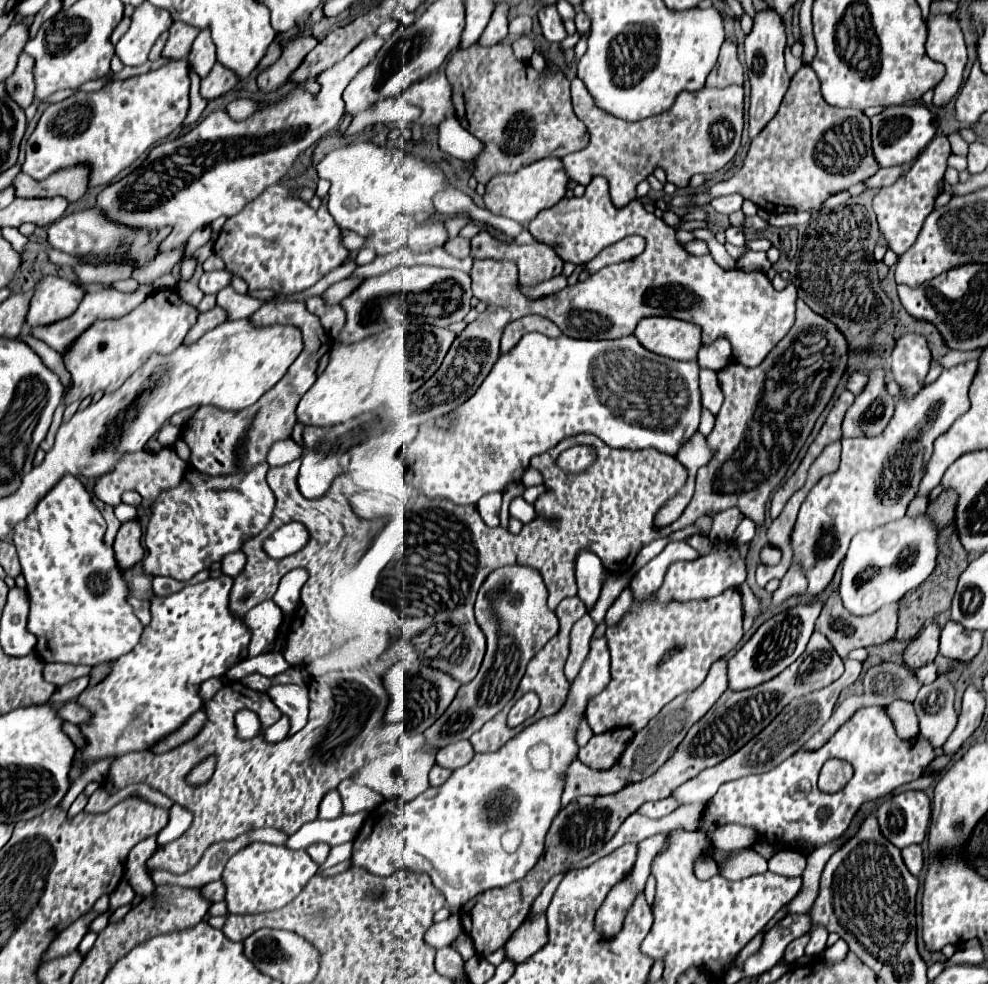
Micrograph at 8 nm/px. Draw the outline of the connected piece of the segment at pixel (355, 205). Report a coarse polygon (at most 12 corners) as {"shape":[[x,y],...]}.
{"shape":[[357,141],[317,165],[337,227],[363,237],[447,189],[431,161]]}

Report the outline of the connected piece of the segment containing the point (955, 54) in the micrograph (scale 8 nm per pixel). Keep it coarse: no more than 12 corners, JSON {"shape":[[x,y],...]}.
{"shape":[[949,13],[927,17],[927,55],[947,67],[933,95],[945,107],[963,83],[967,47]]}

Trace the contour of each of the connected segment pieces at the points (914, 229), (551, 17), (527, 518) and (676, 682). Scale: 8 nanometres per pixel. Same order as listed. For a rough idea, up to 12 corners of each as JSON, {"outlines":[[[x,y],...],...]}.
{"outlines":[[[937,135],[873,199],[879,229],[903,255],[939,195],[951,147]],[[543,7],[539,17],[543,37],[561,43],[567,37],[555,7]],[[521,497],[511,501],[509,513],[521,523],[537,519],[533,505]],[[671,541],[633,577],[607,629],[611,681],[595,735],[639,733],[741,641],[741,593],[655,601]]]}

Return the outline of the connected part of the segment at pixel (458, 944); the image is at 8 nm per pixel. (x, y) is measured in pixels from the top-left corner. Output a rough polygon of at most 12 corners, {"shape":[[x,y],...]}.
{"shape":[[467,933],[455,937],[451,947],[469,961],[475,955],[473,941]]}

